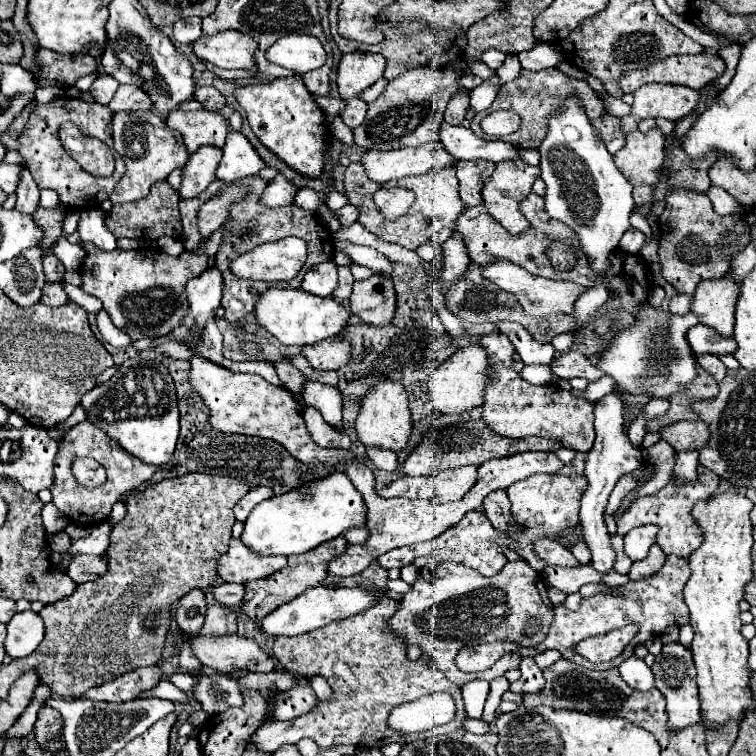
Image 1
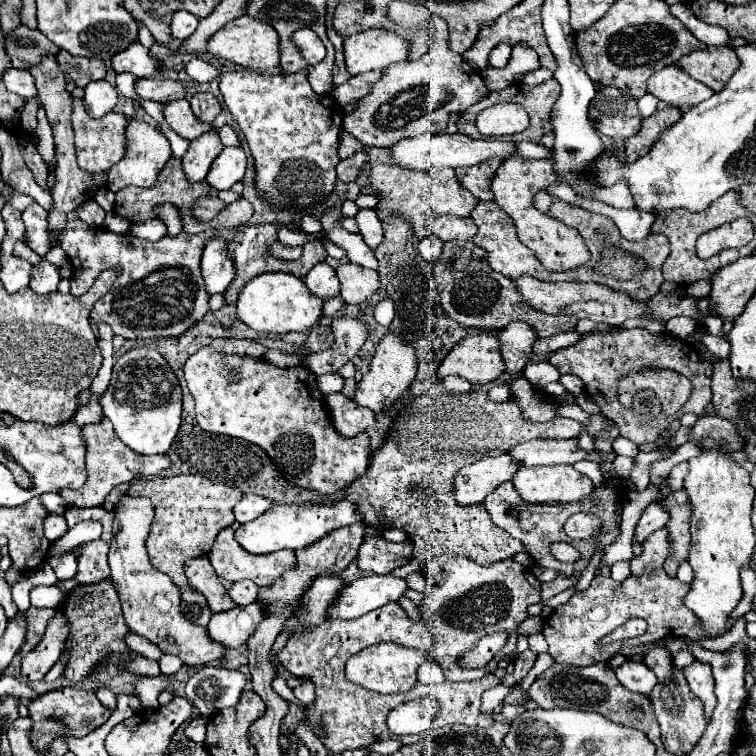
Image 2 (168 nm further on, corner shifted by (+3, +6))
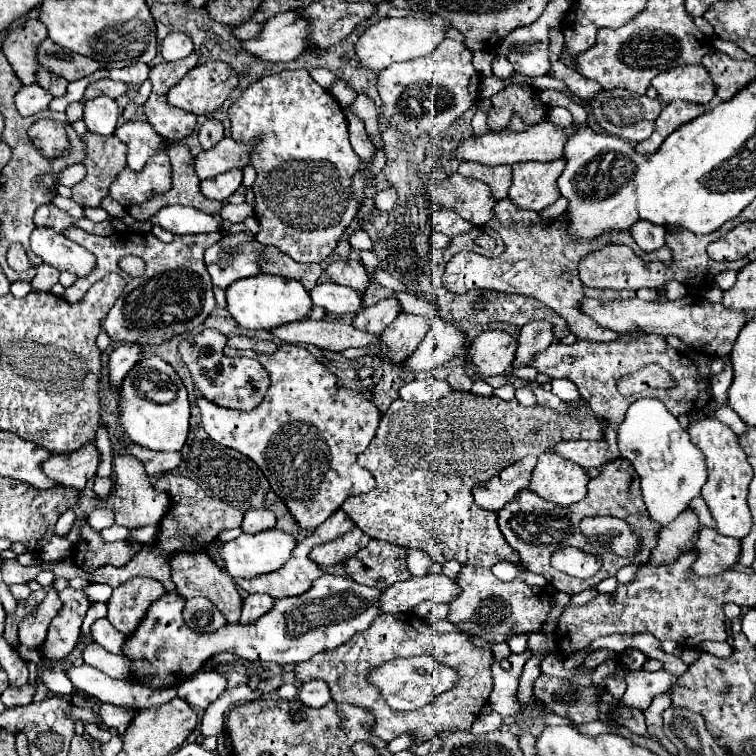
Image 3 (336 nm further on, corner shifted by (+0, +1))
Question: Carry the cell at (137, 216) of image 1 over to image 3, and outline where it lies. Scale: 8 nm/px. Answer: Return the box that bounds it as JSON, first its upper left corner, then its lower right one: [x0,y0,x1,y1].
[128,142,222,220]

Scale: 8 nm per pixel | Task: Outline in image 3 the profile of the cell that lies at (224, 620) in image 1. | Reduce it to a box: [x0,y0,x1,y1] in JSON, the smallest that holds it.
[170,552,242,622]

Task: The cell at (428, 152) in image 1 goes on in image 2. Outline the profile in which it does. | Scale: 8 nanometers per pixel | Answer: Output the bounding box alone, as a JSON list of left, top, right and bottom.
[391,133,513,171]

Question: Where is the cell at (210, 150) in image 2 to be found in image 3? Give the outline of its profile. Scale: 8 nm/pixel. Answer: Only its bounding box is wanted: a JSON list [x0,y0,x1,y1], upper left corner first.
[196,136,260,180]

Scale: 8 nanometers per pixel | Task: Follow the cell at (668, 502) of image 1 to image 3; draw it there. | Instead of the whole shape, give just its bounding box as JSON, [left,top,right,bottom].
[692,526,742,576]

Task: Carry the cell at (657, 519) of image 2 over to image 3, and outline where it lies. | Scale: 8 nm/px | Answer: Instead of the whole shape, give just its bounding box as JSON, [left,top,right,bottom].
[618,398,706,526]

